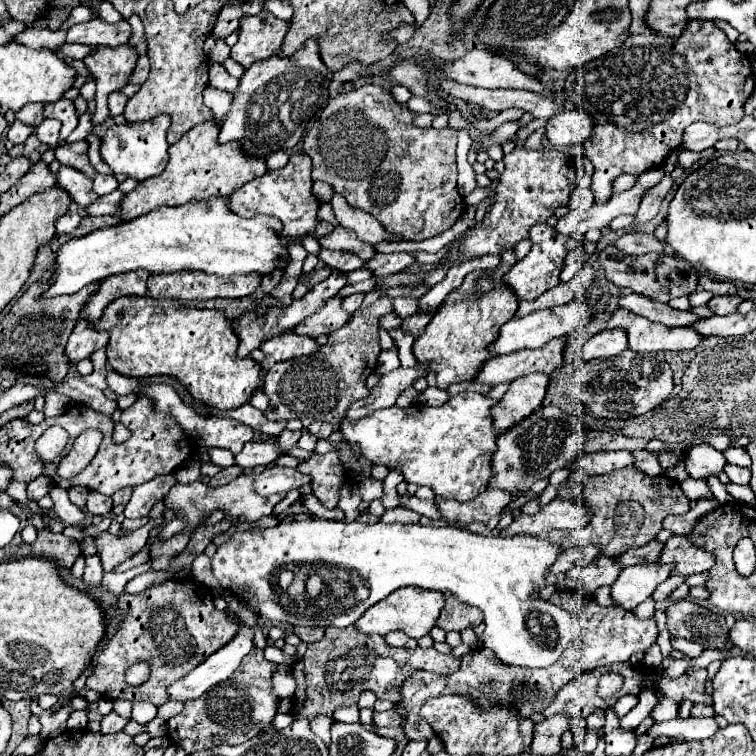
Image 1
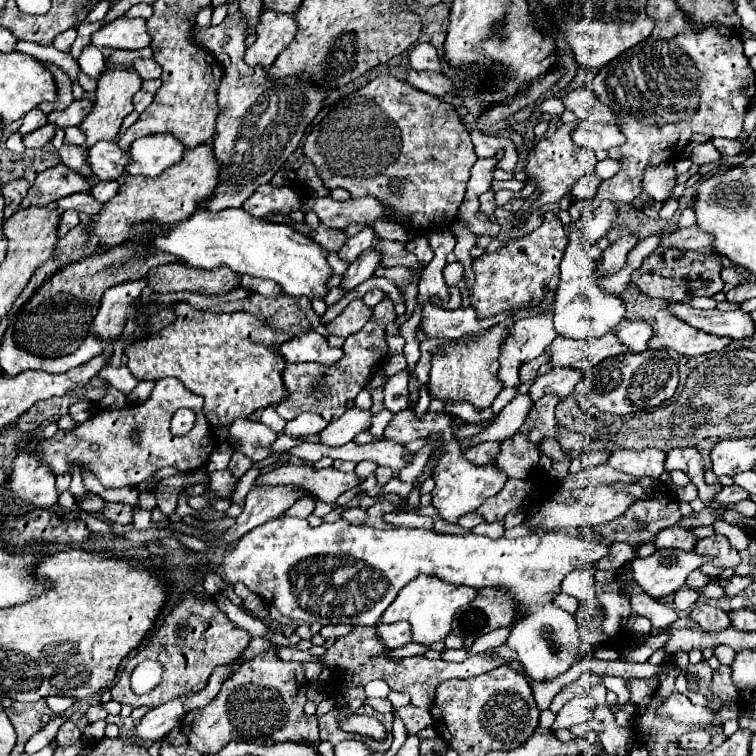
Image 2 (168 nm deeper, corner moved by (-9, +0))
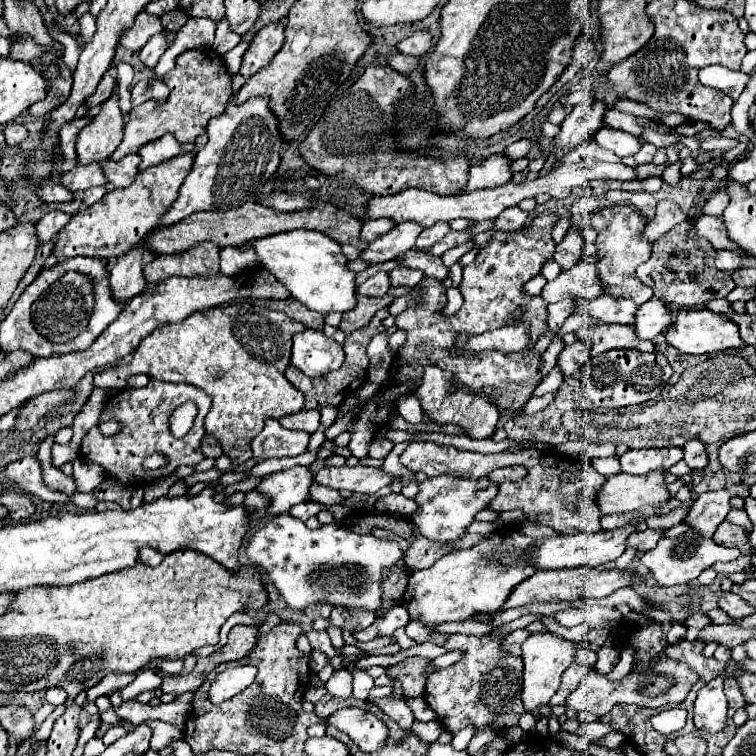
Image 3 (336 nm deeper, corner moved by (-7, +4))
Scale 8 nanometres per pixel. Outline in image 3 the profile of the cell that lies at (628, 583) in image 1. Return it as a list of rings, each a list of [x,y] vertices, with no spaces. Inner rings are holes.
[[[686,532],[678,538],[662,538],[658,546],[642,556],[642,564],[650,568],[656,582],[662,586],[674,586],[674,584],[688,584],[694,578],[698,578],[706,568],[712,568],[716,562],[730,562],[740,556],[738,548],[726,548],[716,544],[712,538],[702,536],[700,532]]]

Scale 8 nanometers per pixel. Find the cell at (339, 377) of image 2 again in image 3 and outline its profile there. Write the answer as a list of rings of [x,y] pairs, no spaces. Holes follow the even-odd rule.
[[[384,308],[384,310],[380,310],[380,312],[376,312],[376,316],[374,316],[374,320],[366,326],[366,328],[360,328],[360,330],[356,330],[356,332],[352,332],[350,336],[346,336],[346,342],[344,342],[344,352],[346,352],[346,360],[344,360],[344,364],[342,364],[342,368],[338,368],[338,370],[334,370],[334,372],[330,372],[330,374],[326,374],[326,376],[322,376],[322,378],[308,378],[308,376],[304,376],[302,372],[298,372],[298,370],[294,370],[292,366],[288,366],[288,370],[286,370],[286,378],[288,378],[288,382],[294,386],[294,388],[298,388],[300,392],[304,392],[304,396],[306,396],[306,410],[312,410],[312,408],[320,408],[322,404],[334,404],[334,406],[340,406],[352,392],[356,392],[358,390],[358,386],[362,386],[364,382],[366,382],[366,370],[368,370],[368,364],[370,364],[370,358],[368,358],[368,354],[366,354],[366,346],[370,344],[370,340],[376,336],[376,334],[380,334],[380,332],[384,332],[384,326],[382,326],[382,320],[386,318],[386,316],[390,316],[388,314],[388,310]]]

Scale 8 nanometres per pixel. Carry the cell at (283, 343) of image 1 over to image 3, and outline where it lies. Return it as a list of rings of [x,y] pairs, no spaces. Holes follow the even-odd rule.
[[[306,328],[300,334],[294,334],[292,348],[292,366],[304,372],[306,376],[324,376],[332,370],[338,370],[344,362],[344,350],[334,338],[324,336],[324,332]]]

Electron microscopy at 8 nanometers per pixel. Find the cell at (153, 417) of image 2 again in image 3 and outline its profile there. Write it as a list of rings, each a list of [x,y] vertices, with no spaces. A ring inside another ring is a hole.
[[[150,380],[148,386],[144,388],[126,388],[122,392],[116,392],[110,396],[106,408],[100,414],[100,422],[106,422],[110,418],[116,418],[118,422],[122,422],[122,430],[116,436],[102,436],[100,428],[94,426],[82,440],[82,458],[100,464],[112,478],[116,478],[122,484],[128,486],[142,486],[150,480],[156,478],[164,478],[172,472],[176,472],[178,466],[196,466],[200,460],[204,460],[204,454],[200,450],[200,440],[206,434],[204,432],[204,416],[210,410],[210,398],[188,384],[172,384],[172,382],[158,382],[158,380]],[[184,402],[196,402],[198,404],[198,416],[194,420],[192,430],[184,436],[184,438],[174,438],[170,428],[168,428],[168,418],[170,414]],[[154,452],[162,452],[168,458],[168,466],[160,468],[160,470],[144,470],[142,462],[146,456],[154,454]]]

